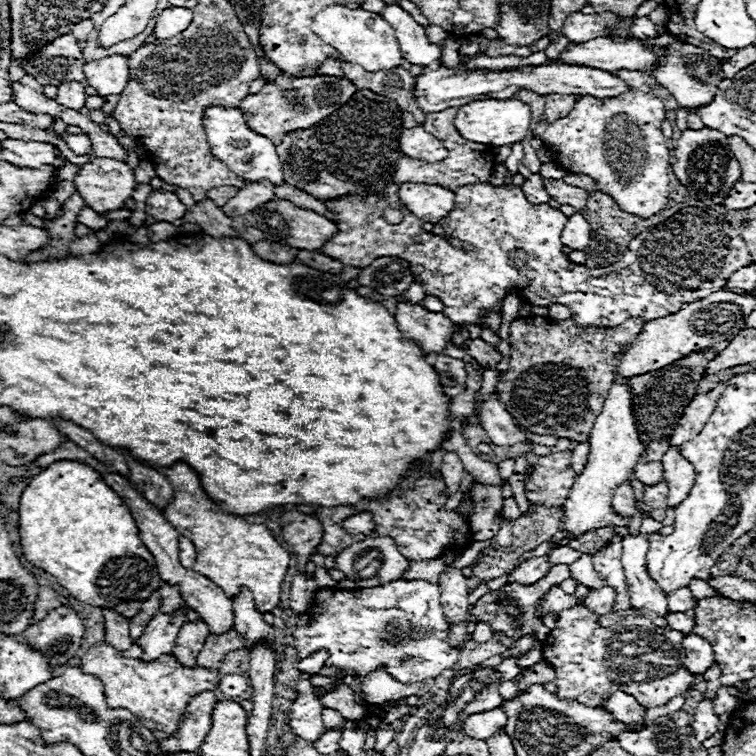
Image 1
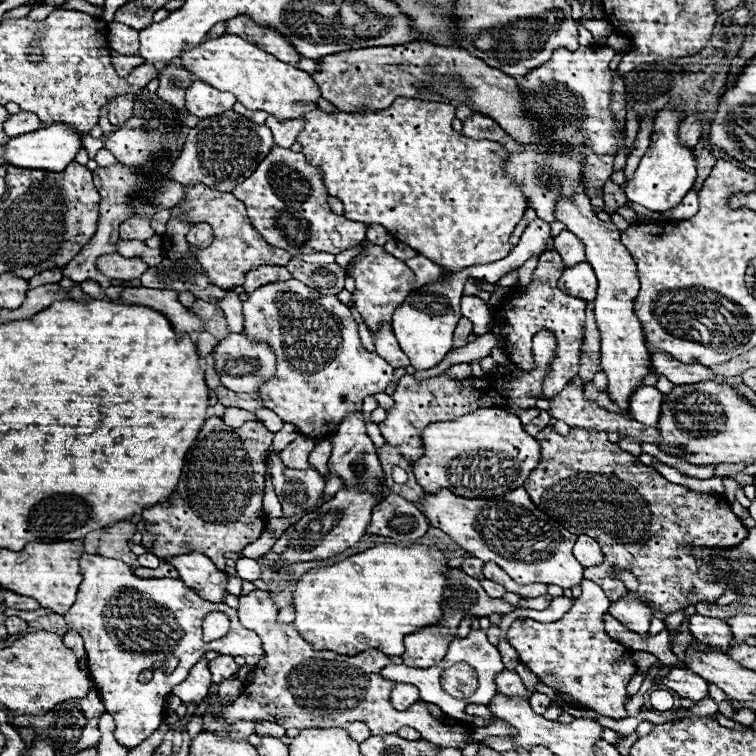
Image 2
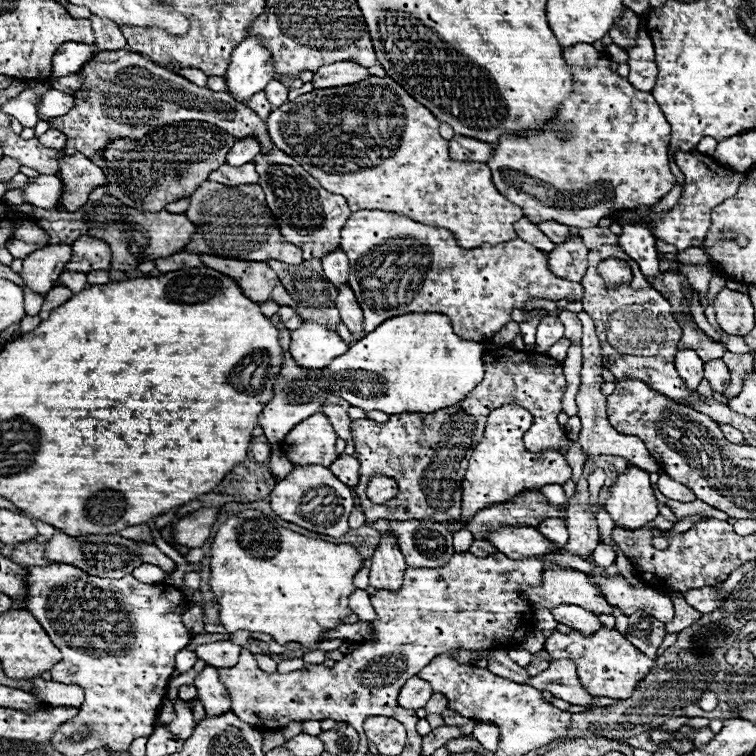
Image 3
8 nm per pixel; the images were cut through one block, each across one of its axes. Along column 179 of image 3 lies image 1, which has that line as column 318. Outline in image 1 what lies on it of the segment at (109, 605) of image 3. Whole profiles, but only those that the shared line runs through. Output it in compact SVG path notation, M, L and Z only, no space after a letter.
M394 580L382 586L364 588L364 590L334 590L334 588L318 590L308 610L300 614L292 636L294 636L294 646L298 650L300 660L320 650L326 650L328 658L324 666L328 668L336 666L338 670L346 670L346 674L342 676L342 682L356 694L362 706L366 706L366 702L362 694L362 682L358 678L370 676L378 668L386 668L390 676L398 682L414 684L432 676L440 676L444 670L452 668L460 658L460 650L454 650L448 644L448 622L442 612L440 590L436 584L430 584L424 580Z

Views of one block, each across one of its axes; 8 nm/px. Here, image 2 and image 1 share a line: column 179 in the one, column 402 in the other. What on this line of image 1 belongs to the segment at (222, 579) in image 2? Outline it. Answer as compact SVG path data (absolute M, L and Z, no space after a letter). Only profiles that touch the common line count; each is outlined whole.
M368 536L366 540L342 550L334 558L334 562L336 562L336 568L340 572L344 572L346 578L360 582L362 588L374 588L374 586L380 586L382 582L398 580L398 578L402 578L402 572L408 568L408 560L398 552L394 540L388 536L384 536L384 538L370 538Z

